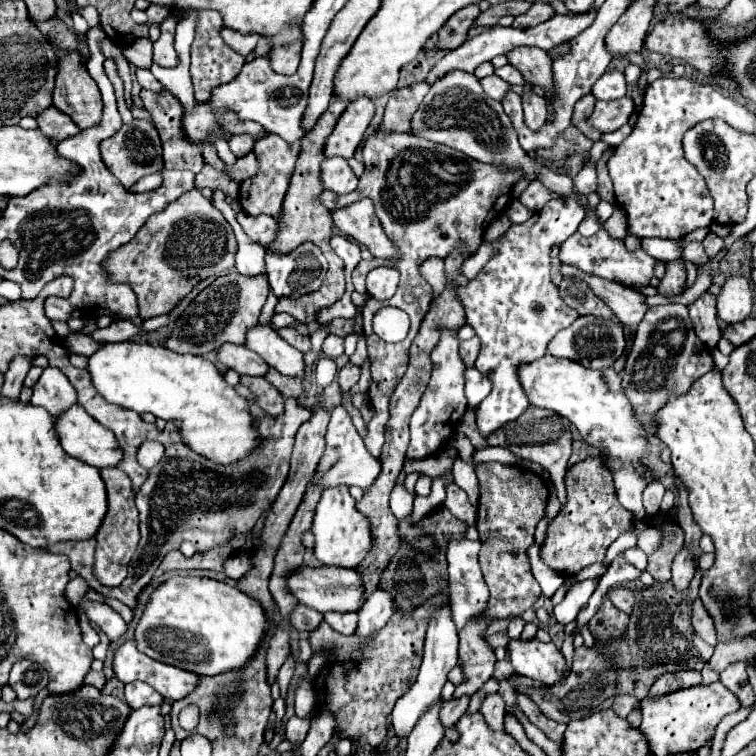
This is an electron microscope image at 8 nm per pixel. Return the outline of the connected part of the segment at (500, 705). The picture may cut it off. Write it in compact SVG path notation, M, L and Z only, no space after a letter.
M491 694L483 700L481 704L481 714L485 716L485 722L489 724L491 730L499 732L503 730L503 716L505 716L505 702L499 694Z

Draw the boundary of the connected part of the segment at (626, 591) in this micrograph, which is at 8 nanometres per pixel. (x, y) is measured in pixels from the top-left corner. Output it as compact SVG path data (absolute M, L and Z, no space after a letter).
M617 586L617 588L611 588L609 590L609 600L621 610L621 612L631 612L633 610L633 604L635 604L635 592L627 586Z

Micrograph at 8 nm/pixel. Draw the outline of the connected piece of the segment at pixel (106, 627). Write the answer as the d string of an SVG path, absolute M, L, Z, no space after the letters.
M81 600L81 606L85 608L89 620L95 622L107 634L109 642L117 642L127 632L125 620L111 606L97 604L97 602L87 602L87 600Z

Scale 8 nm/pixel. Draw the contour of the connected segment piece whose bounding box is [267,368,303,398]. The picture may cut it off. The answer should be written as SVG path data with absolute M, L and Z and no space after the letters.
M271 368L267 372L267 380L285 396L285 398L299 398L303 392L303 382L299 382L297 378L287 378L283 374L279 374L275 368Z

